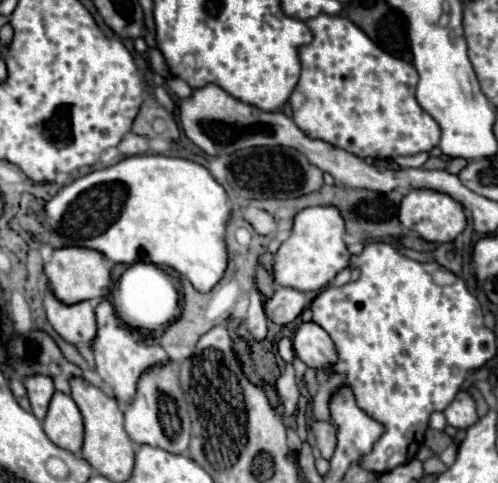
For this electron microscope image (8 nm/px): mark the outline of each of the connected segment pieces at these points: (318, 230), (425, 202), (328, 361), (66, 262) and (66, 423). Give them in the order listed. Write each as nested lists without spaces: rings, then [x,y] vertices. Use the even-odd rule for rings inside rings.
[[[310,206],[300,210],[294,218],[290,238],[276,252],[274,282],[302,292],[320,292],[350,264],[350,250],[346,248],[344,234],[344,218],[336,206]]]
[[[414,188],[402,198],[400,222],[404,224],[404,228],[418,232],[424,240],[444,244],[444,242],[452,242],[458,234],[462,234],[462,230],[466,228],[466,212],[464,206],[448,194],[426,188]]]
[[[314,322],[302,324],[292,342],[296,356],[312,370],[330,370],[338,360],[334,342]]]
[[[78,246],[56,248],[52,254],[52,260],[44,266],[44,274],[46,274],[54,294],[66,304],[108,296],[110,288],[112,288],[110,262],[98,250],[92,250],[92,248],[78,248]]]
[[[56,392],[42,426],[56,446],[80,454],[84,444],[84,420],[72,396]]]

